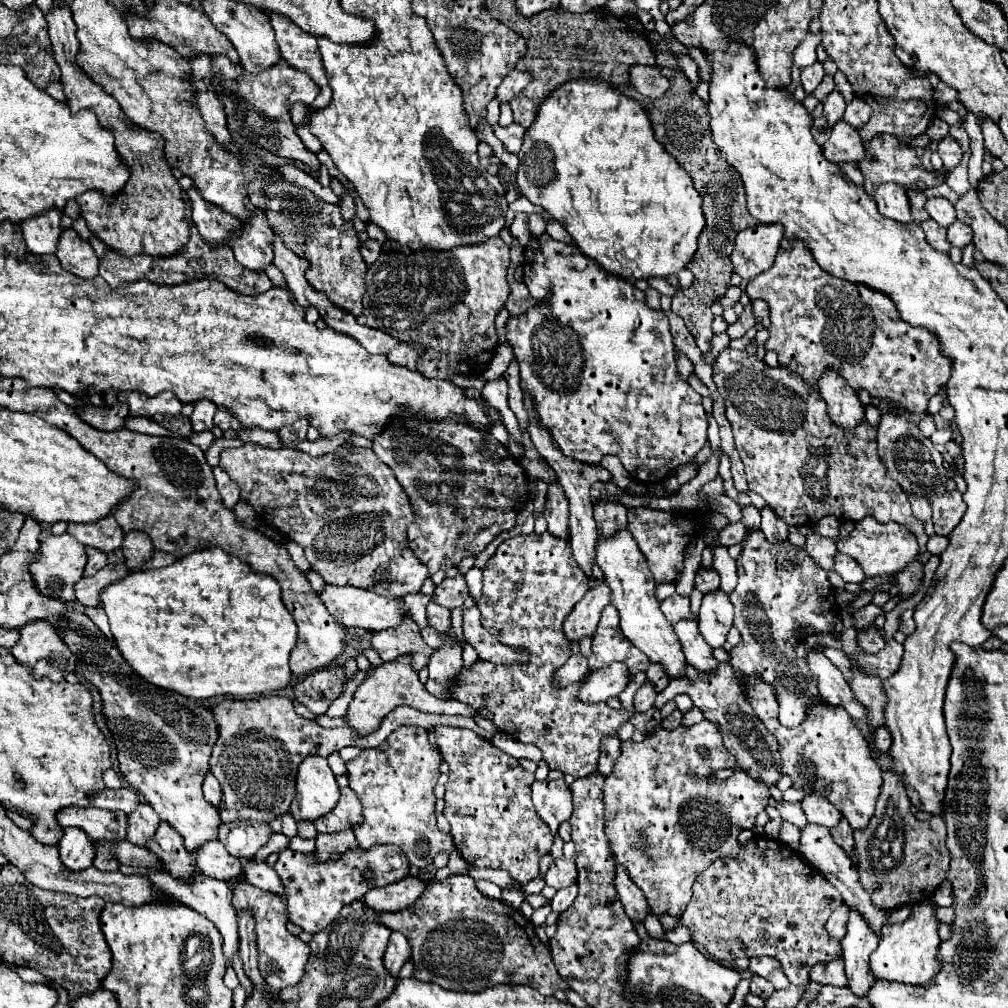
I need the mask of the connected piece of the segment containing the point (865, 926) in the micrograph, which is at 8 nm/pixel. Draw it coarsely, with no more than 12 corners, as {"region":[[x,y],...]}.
{"region":[[851,908],[841,940],[849,988],[865,996],[879,936]]}

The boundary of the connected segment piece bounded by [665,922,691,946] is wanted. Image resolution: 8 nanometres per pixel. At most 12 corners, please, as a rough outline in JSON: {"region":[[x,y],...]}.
{"region":[[681,926],[665,932],[665,940],[673,944],[689,942],[689,928]]}

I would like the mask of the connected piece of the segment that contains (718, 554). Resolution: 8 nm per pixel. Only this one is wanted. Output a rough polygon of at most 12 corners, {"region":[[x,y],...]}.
{"region":[[725,546],[713,550],[713,568],[721,590],[729,594],[737,584],[735,560]]}

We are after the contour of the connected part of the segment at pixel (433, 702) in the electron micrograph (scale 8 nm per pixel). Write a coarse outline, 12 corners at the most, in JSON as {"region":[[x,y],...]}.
{"region":[[409,656],[371,668],[353,694],[347,726],[369,734],[397,706],[477,714],[419,682]]}

